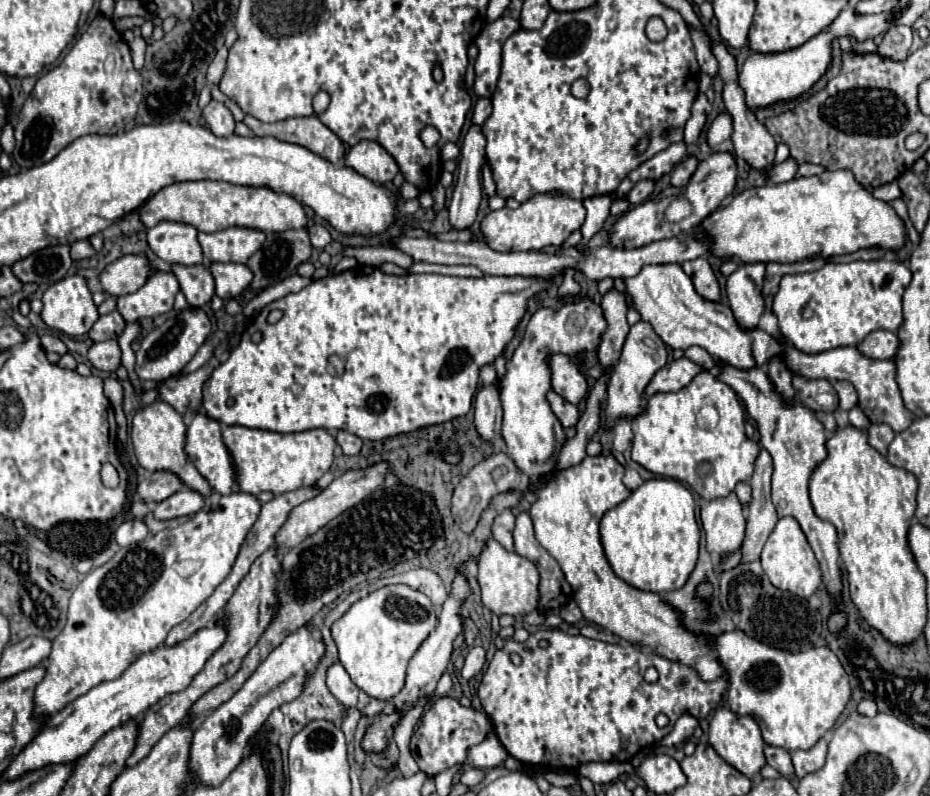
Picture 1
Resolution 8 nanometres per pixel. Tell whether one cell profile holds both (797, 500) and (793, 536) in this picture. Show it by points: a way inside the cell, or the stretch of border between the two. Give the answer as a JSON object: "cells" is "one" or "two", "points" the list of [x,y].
{"cells":"two","points":[[780,518],[793,516],[799,522],[815,554],[823,589]]}

